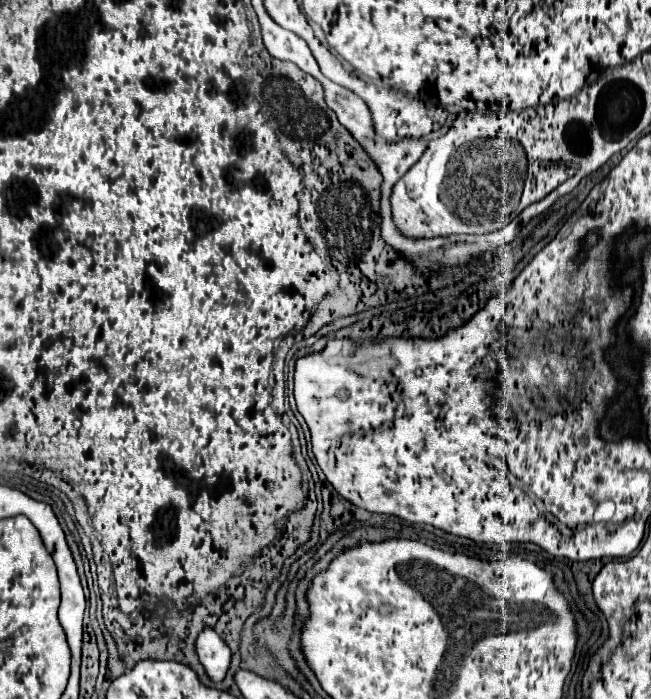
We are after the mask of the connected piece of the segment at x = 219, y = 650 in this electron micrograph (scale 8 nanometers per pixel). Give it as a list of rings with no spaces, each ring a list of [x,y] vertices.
[[[204,628],[198,634],[194,646],[198,660],[206,670],[206,676],[212,682],[222,682],[230,666],[230,648],[224,644],[224,640],[212,628]]]

